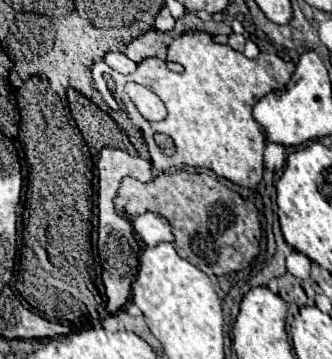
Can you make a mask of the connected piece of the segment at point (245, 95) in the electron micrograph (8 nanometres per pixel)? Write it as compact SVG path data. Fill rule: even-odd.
M206 32L182 34L182 38L176 38L168 46L168 60L186 66L184 74L170 72L166 68L166 62L160 58L146 58L138 64L138 70L128 76L114 72L104 60L100 60L92 66L92 78L102 100L112 110L120 110L102 74L112 76L112 80L116 82L116 94L120 96L130 122L142 132L146 148L152 158L152 166L156 170L162 172L186 164L194 168L208 168L242 188L256 188L262 182L262 170L264 170L262 154L266 148L266 140L264 140L264 130L252 118L252 106L266 92L274 88L282 90L282 86L286 86L290 74L294 72L294 64L284 62L282 58L272 54L258 54L258 58L246 58L242 52L232 50L228 44L226 46L214 44L212 36ZM126 82L138 82L148 90L152 90L156 96L160 96L164 106L168 108L166 118L162 122L144 120L124 92ZM156 132L164 132L174 140L176 144L174 156L166 156L156 146L154 142Z

